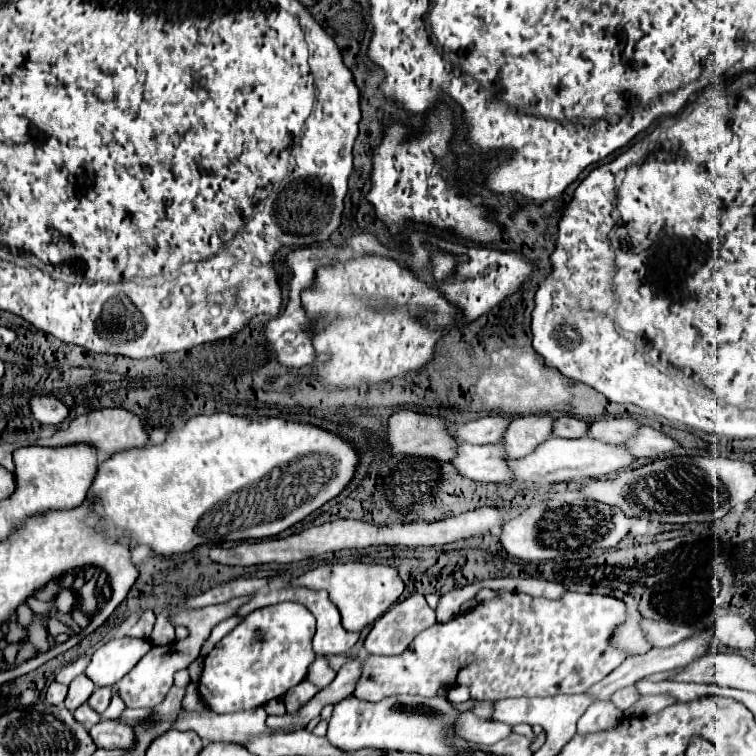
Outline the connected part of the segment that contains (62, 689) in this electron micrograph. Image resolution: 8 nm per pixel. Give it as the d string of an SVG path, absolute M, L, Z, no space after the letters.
M53 681L53 683L49 685L49 689L47 689L45 699L47 699L51 705L61 705L61 703L65 701L65 695L67 695L67 687Z

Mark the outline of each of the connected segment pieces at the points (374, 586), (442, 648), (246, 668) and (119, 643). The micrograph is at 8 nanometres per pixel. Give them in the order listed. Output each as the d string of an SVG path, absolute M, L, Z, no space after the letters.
M345 563L345 565L319 565L317 569L301 575L299 579L291 581L291 585L303 585L303 587L309 587L309 589L325 589L329 591L329 597L331 601L337 605L339 613L341 613L341 621L343 621L343 627L347 631L363 631L367 625L375 623L403 593L403 581L399 579L397 571L393 567L387 567L387 565L365 565L365 563Z
M501 589L493 599L481 601L475 609L459 613L447 623L435 623L427 631L419 633L401 655L381 657L365 653L361 657L361 677L351 695L365 701L381 701L397 693L435 697L439 689L459 685L469 687L473 699L491 701L505 697L555 697L563 693L583 693L629 657L627 651L613 645L617 629L625 621L627 605L609 595L563 593L559 599L543 599Z
M287 601L249 613L205 657L205 665L199 681L199 693L205 705L215 713L235 713L235 711L263 707L267 701L283 697L291 687L295 687L305 679L309 665L315 661L315 653L311 649L313 635L315 635L315 617L301 603Z
M137 637L111 639L93 653L85 675L95 685L115 685L139 663L143 655L151 651L151 647L153 645L147 639Z

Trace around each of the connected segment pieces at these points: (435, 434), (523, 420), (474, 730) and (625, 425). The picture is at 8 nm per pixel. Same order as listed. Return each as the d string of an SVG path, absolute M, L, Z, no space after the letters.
M397 411L389 417L387 425L389 449L391 455L397 459L403 457L421 457L421 459L435 459L435 461L449 461L455 455L457 443L445 431L445 421L429 415L419 415L415 411Z
M525 415L515 417L503 439L499 441L507 459L517 459L527 453L531 453L539 443L551 437L553 429L553 417L551 415Z
M465 711L459 717L459 733L467 741L475 741L475 743L483 743L483 745L493 745L497 741L507 739L507 735L513 733L513 727L507 725L507 723L499 723L499 721L477 719L475 715Z
M617 417L617 419L603 419L603 421L593 421L587 437L611 443L611 445L619 445L623 441L627 441L629 437L633 437L635 429L639 427L637 421L627 419L627 417Z

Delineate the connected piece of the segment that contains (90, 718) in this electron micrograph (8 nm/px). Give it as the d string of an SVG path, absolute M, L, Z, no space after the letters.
M83 703L83 705L75 711L75 719L77 719L79 723L83 723L87 729L91 729L95 723L101 721L101 715L99 715L97 711L93 711L93 709L89 707L89 703Z

